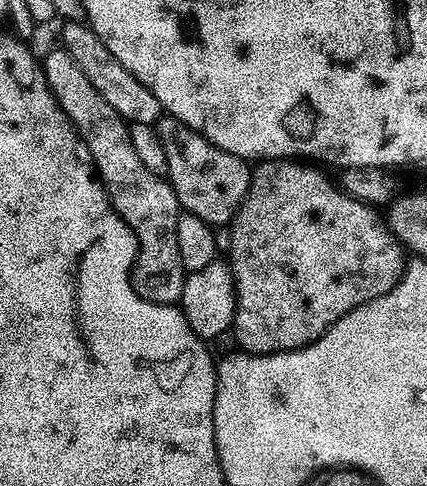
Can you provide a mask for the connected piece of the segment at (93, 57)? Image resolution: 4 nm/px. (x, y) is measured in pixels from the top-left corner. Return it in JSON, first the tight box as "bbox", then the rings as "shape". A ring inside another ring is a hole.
{"bbox":[60,23,162,125],"shape":[[[65,23],[62,28],[60,46],[69,54],[71,61],[75,61],[75,65],[79,65],[79,69],[83,69],[87,81],[91,81],[91,85],[95,85],[95,90],[101,94],[103,101],[107,101],[107,105],[111,105],[111,109],[115,109],[115,113],[119,113],[130,124],[153,125],[162,118],[161,106],[159,101],[155,101],[151,89],[147,89],[147,85],[143,85],[139,81],[135,81],[135,77],[131,77],[131,73],[127,73],[127,69],[123,69],[123,65],[119,65],[119,61],[115,61],[111,49],[107,49],[107,45],[103,45],[103,41],[99,41],[99,37],[93,32],[92,27],[85,23]]]}

